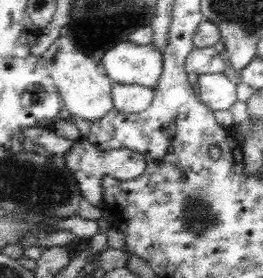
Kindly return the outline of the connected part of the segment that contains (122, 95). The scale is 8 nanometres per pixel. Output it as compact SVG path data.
M111 84L112 108L119 113L141 113L154 98L153 89L142 85Z

